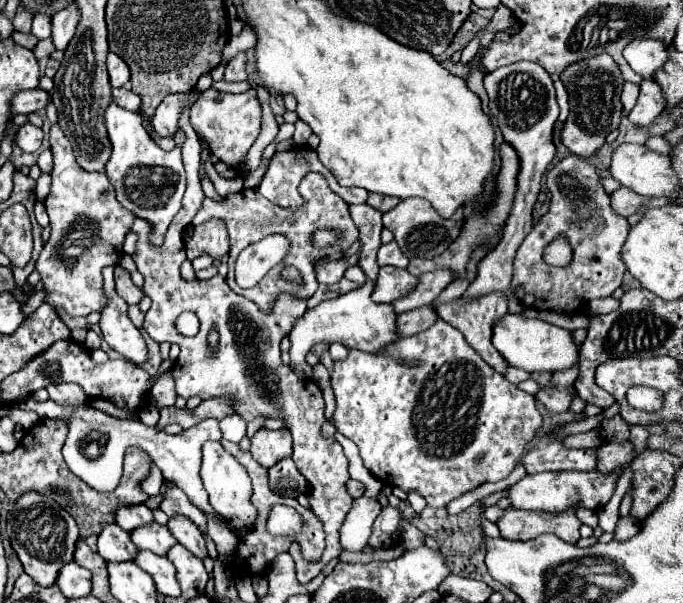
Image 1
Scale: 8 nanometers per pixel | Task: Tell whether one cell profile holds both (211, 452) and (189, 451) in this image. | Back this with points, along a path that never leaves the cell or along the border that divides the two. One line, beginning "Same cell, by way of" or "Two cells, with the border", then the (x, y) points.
Two cells, with the border (221, 442), (208, 441), (202, 445), (200, 477), (204, 489), (208, 492), (209, 502), (223, 518)

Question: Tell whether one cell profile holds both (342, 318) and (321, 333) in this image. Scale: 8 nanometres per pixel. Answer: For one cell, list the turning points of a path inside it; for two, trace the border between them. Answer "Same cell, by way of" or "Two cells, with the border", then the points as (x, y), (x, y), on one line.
Same cell, by way of (334, 330)

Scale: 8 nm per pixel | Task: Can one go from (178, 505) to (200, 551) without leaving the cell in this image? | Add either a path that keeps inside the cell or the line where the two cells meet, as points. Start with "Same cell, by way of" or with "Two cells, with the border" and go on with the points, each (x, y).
Two cells, with the border (169, 518), (179, 516), (189, 519), (189, 522), (195, 523), (201, 534), (203, 534)

